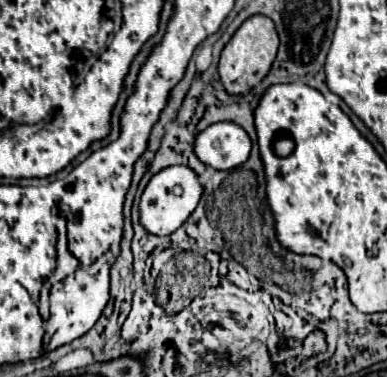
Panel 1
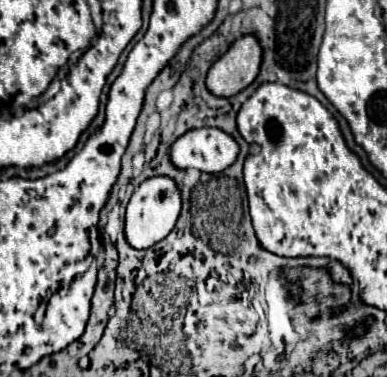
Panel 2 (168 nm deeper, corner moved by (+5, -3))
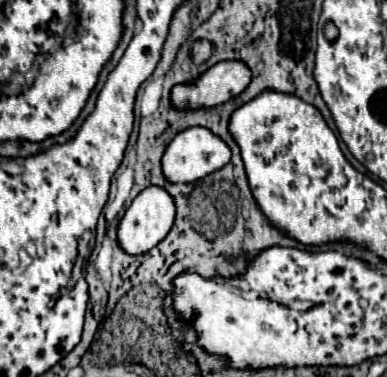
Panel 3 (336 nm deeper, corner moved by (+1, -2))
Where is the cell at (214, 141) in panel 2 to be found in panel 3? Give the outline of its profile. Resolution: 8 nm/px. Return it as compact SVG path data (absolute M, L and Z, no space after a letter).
M190 127L178 133L166 147L166 153L162 157L162 169L166 179L170 179L172 183L192 183L222 169L230 161L230 157L232 157L230 147L218 135L214 135L206 127Z

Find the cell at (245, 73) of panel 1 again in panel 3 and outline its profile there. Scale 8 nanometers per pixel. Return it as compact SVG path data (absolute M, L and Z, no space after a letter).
M220 61L214 67L210 67L206 73L202 73L198 77L198 83L190 85L190 87L174 87L172 91L172 99L174 99L174 107L214 107L220 103L226 103L234 97L238 97L252 81L252 71L244 61Z

